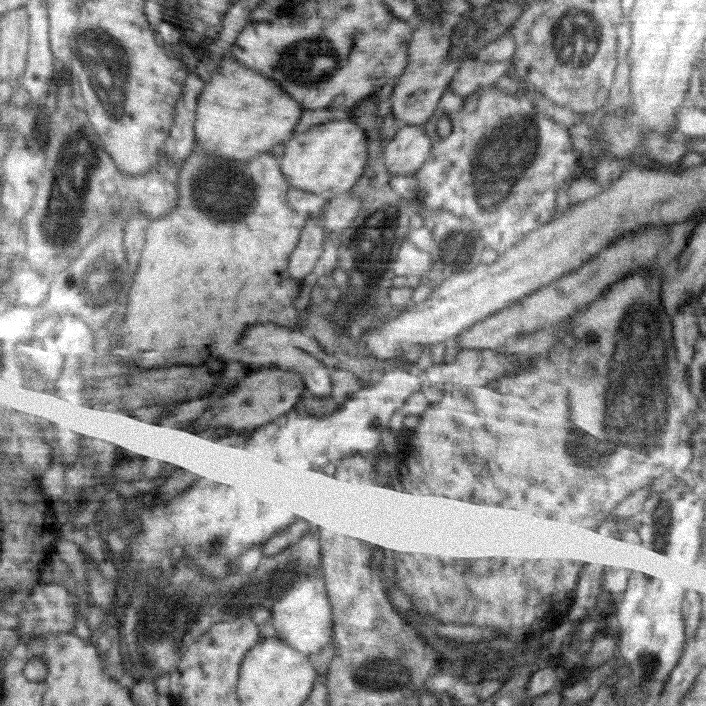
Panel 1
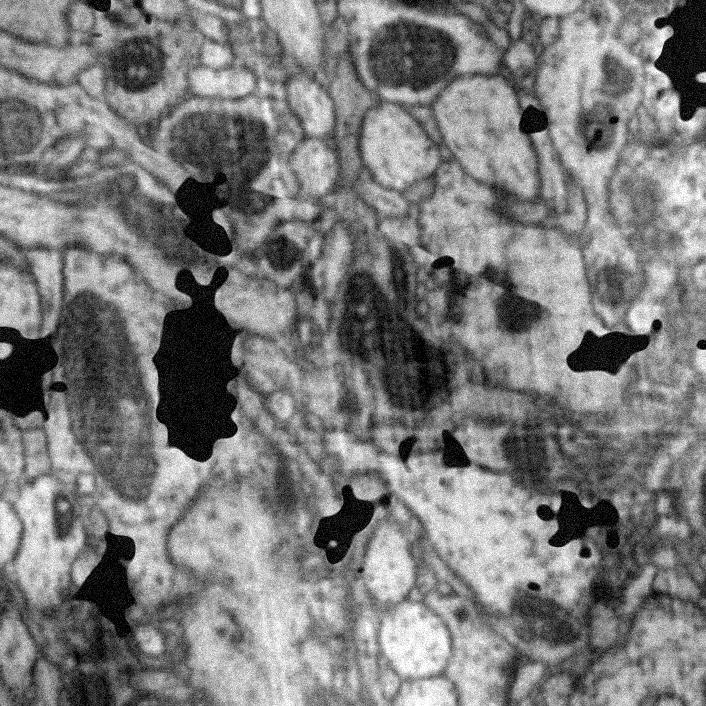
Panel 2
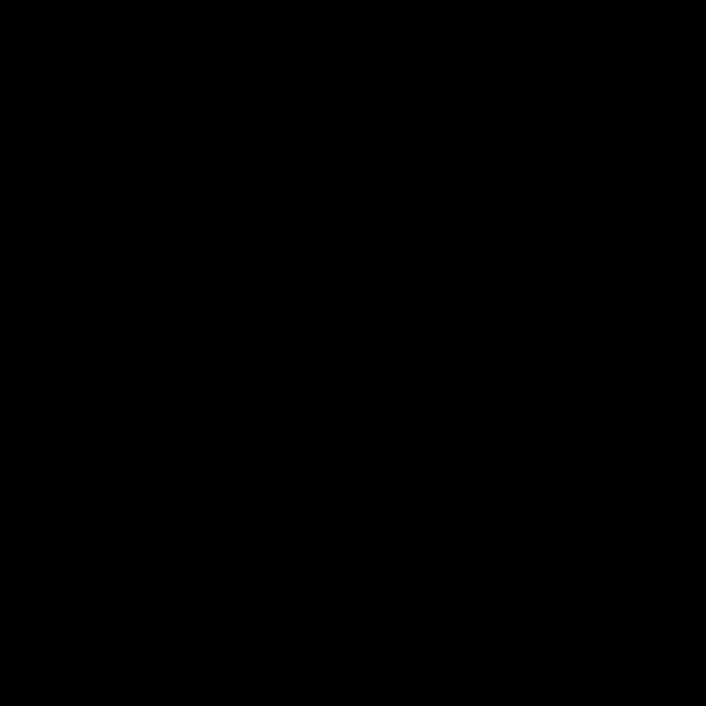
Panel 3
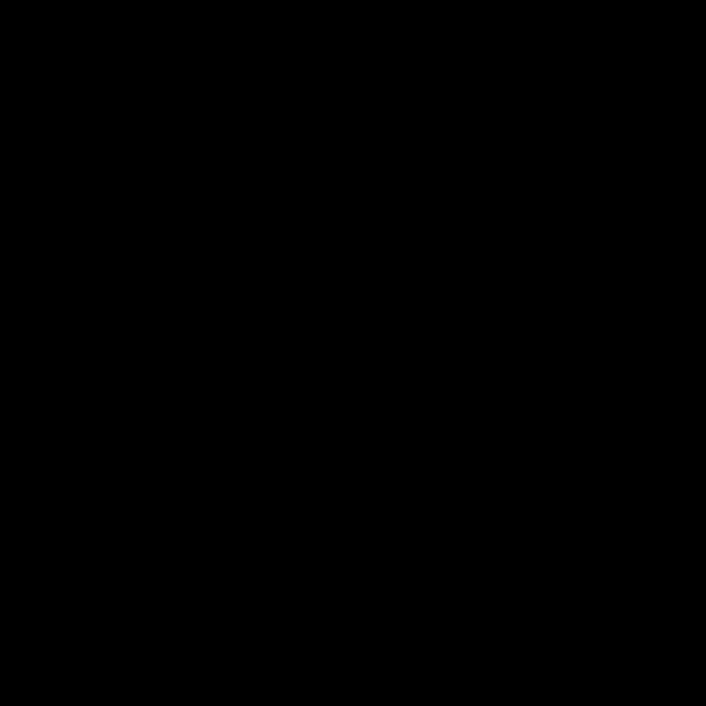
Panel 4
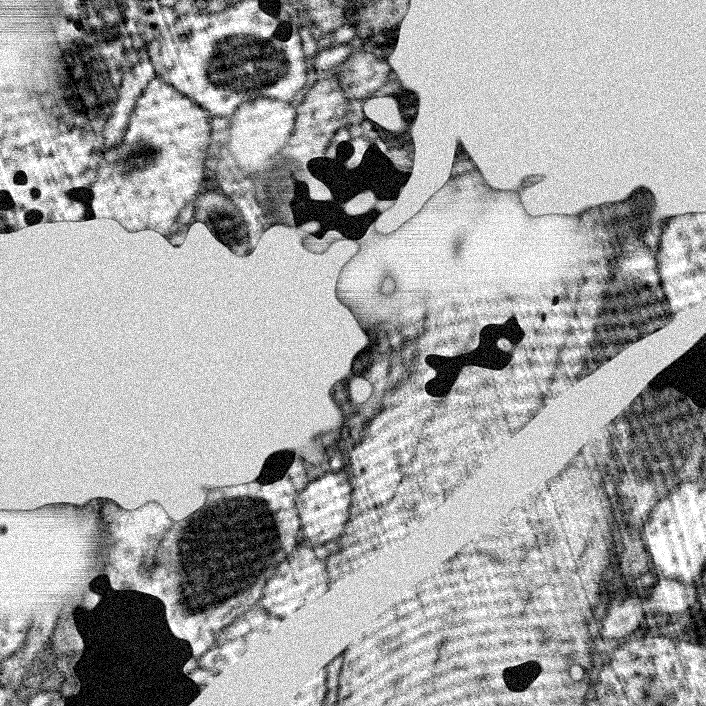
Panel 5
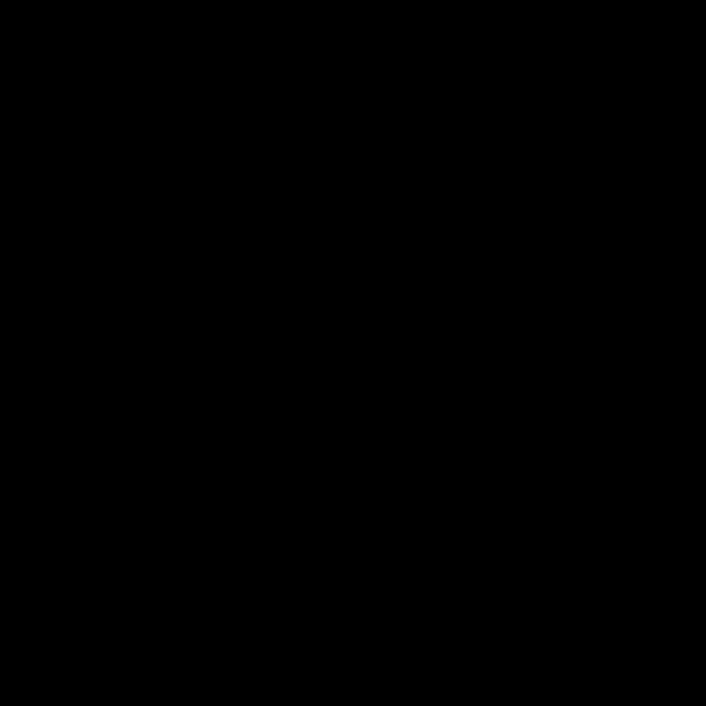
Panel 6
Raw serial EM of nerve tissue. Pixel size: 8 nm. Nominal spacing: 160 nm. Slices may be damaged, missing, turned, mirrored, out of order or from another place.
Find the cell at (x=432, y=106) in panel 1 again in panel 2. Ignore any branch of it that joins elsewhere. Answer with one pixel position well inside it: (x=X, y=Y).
(x=314, y=105)

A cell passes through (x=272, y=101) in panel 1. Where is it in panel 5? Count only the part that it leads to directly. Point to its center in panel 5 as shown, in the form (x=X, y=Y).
(x=140, y=184)

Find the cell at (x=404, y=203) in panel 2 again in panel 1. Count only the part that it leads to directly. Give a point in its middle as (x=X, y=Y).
(x=302, y=262)

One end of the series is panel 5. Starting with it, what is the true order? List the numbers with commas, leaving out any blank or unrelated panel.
5, 2, 1

